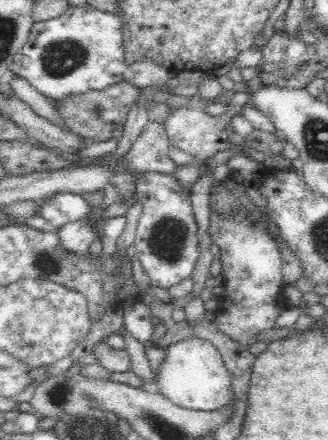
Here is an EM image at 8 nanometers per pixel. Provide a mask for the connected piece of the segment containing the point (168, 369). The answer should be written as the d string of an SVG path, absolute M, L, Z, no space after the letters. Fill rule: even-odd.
M188 335L166 349L164 360L156 370L155 390L170 402L186 409L215 411L228 406L233 399L231 378L220 351L208 339Z

